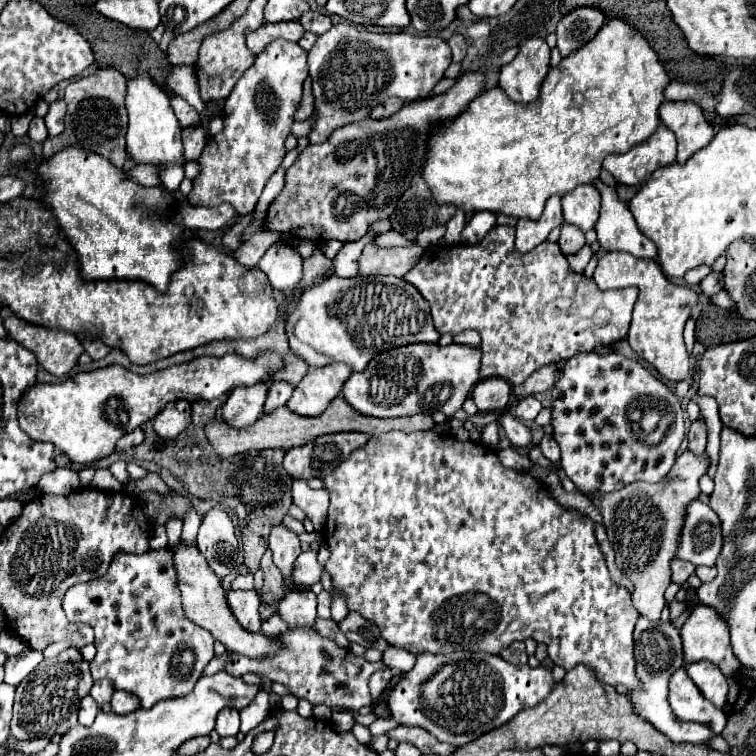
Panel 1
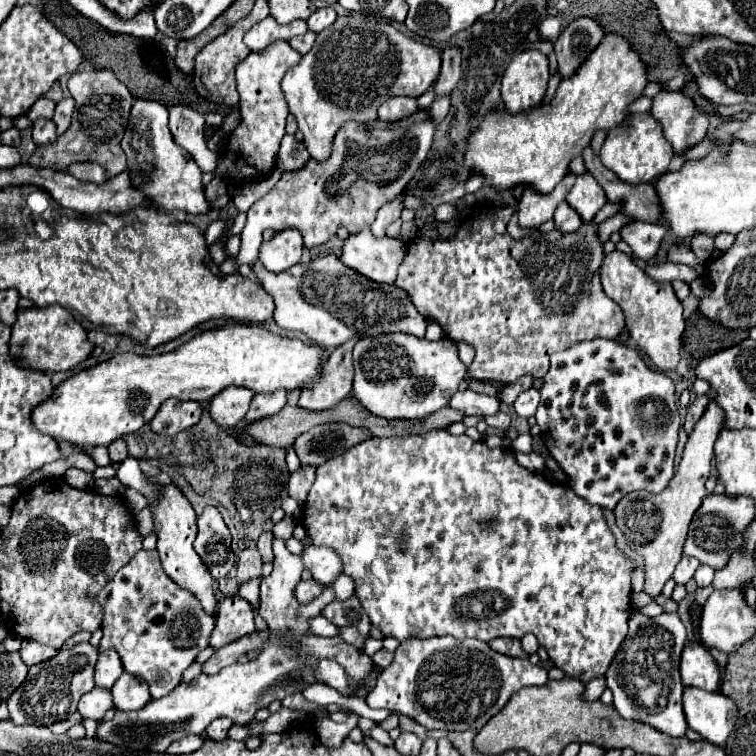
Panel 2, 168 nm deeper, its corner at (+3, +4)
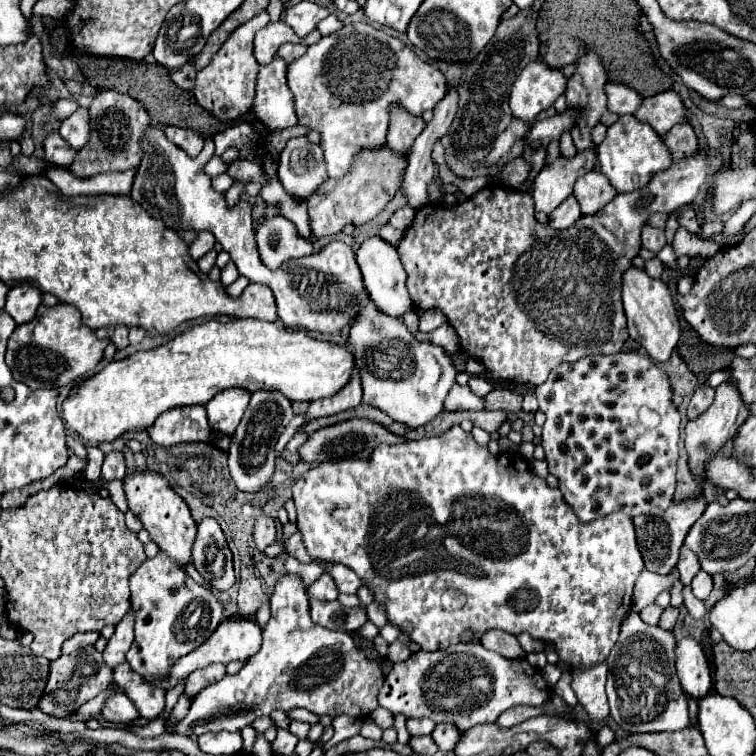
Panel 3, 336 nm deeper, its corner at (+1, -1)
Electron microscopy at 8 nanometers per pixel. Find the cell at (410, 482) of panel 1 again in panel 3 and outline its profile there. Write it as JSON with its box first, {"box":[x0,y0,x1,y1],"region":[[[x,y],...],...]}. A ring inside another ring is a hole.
{"box":[293,425,643,669],"region":[[[459,425],[451,427],[439,437],[429,437],[421,441],[403,441],[397,445],[379,445],[373,449],[373,455],[369,455],[367,459],[321,463],[317,467],[311,467],[295,481],[293,501],[297,507],[297,529],[303,535],[307,553],[317,561],[343,563],[345,567],[359,573],[359,579],[363,579],[363,585],[369,587],[375,601],[381,607],[385,607],[389,623],[399,627],[405,635],[409,635],[423,651],[447,649],[461,641],[463,631],[471,631],[473,641],[479,641],[483,633],[491,629],[501,629],[511,635],[529,633],[533,639],[551,645],[559,655],[559,661],[567,663],[573,669],[579,667],[583,669],[595,663],[603,663],[611,647],[619,639],[623,619],[631,611],[635,581],[643,571],[643,557],[639,553],[629,515],[611,513],[603,519],[595,519],[595,523],[579,523],[571,507],[563,503],[561,491],[551,489],[545,479],[529,471],[529,461],[509,453],[491,455],[487,447],[477,445],[471,433],[465,433]]]}

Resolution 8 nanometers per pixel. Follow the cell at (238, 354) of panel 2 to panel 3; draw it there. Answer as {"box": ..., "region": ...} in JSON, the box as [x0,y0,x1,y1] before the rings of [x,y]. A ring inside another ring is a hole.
{"box":[63,319,353,443],"region":[[[231,319],[227,323],[207,321],[177,335],[163,347],[139,351],[121,361],[111,361],[103,371],[85,379],[79,389],[63,401],[63,421],[67,423],[69,431],[73,431],[85,443],[105,443],[115,441],[131,429],[149,429],[167,409],[183,405],[205,405],[217,393],[229,387],[241,387],[249,393],[261,389],[279,391],[291,401],[315,401],[331,397],[349,381],[351,369],[353,353],[347,345],[317,341],[305,331],[291,331],[259,319]]]}

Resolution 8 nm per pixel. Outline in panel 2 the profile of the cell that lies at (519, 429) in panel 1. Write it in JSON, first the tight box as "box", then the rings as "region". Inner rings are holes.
{"box":[449,390,499,416],"region":[[[471,390],[455,392],[449,406],[465,412],[467,416],[491,416],[499,412],[499,400],[495,396],[485,396]]]}

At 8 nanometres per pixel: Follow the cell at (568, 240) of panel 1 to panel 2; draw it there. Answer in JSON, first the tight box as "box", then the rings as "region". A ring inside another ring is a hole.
{"box":[553,200,583,234],"region":[[[565,200],[557,206],[553,220],[555,220],[555,228],[557,228],[559,232],[563,232],[563,234],[569,234],[569,232],[577,230],[577,228],[583,224],[583,220],[581,220],[581,216],[577,214],[577,210],[571,208]]]}

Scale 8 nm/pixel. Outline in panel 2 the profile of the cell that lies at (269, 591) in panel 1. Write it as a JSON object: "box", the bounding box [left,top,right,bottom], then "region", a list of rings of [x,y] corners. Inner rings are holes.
{"box":[259,530,273,562],"region":[[[263,530],[263,534],[259,536],[259,552],[261,552],[261,556],[263,556],[265,562],[271,562],[273,560],[271,542],[273,542],[273,532],[271,530]]]}

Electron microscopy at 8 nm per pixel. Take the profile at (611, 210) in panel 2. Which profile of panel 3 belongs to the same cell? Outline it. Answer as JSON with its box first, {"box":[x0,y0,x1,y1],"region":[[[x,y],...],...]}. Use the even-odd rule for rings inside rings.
{"box":[635,91,689,137],"region":[[[665,91],[653,97],[643,99],[641,107],[635,111],[635,117],[643,123],[649,123],[661,137],[679,123],[689,123],[685,105],[675,91]]]}

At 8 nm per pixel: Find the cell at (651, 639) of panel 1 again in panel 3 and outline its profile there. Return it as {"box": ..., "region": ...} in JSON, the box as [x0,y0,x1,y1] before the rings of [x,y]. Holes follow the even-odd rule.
{"box":[607,611,689,733],"region":[[[631,611],[623,621],[621,635],[607,657],[607,697],[611,717],[627,733],[683,731],[689,725],[687,695],[679,685],[675,671],[673,631],[645,623],[637,611]]]}

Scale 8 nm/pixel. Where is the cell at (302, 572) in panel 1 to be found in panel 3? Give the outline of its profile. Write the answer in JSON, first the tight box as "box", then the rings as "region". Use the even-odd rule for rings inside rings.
{"box":[329,563,363,593],"region":[[[337,563],[331,565],[329,575],[335,579],[339,593],[355,593],[363,585],[361,579],[351,569],[347,569],[345,565],[337,565]]]}

